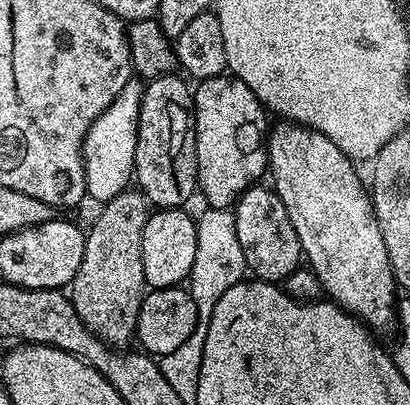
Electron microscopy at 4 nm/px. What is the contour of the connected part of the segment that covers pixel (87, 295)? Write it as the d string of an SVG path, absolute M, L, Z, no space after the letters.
M126 188L100 207L93 227L88 227L83 248L83 264L75 272L67 293L79 320L95 336L114 348L134 341L139 324L139 308L147 293L143 276L143 228L151 204L136 188Z

